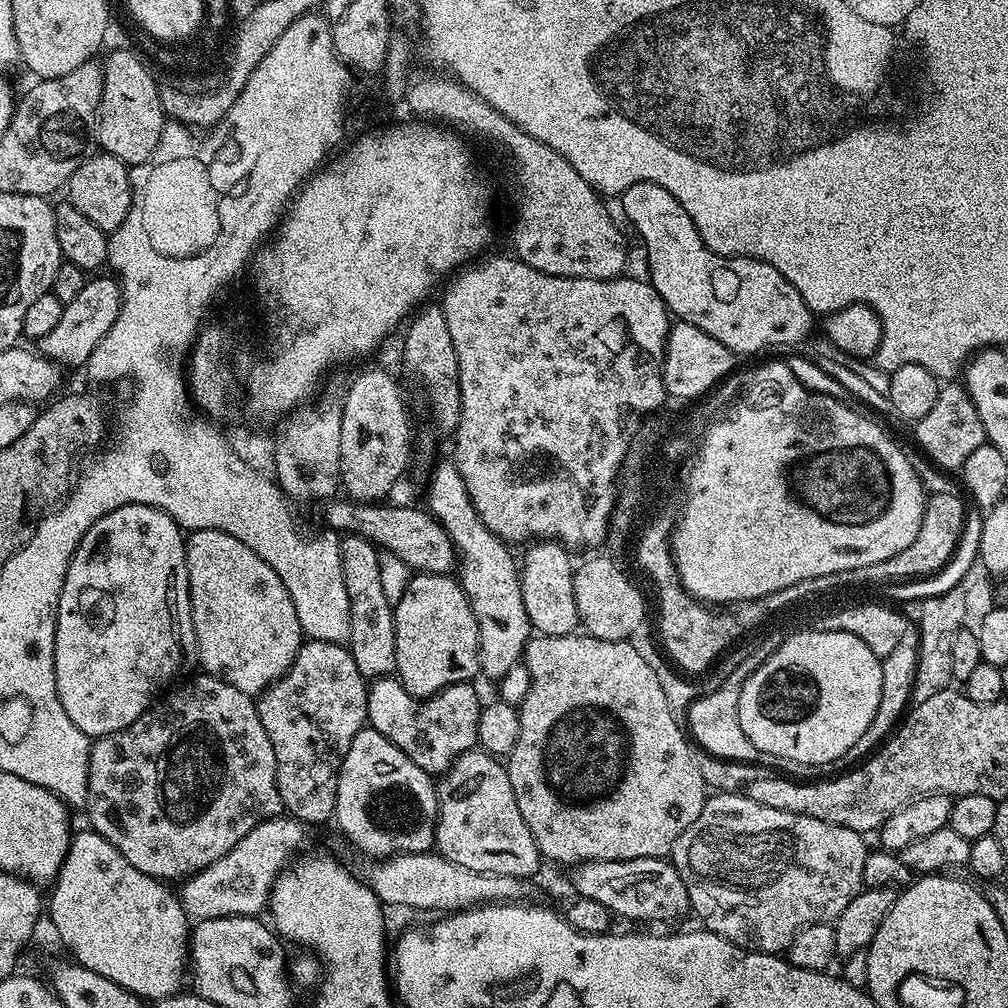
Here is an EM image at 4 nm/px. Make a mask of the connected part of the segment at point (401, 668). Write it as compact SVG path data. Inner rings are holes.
M430 572L413 575L402 598L395 601L394 611L395 675L411 696L432 696L444 688L477 679L475 676L480 672L478 622L459 579Z

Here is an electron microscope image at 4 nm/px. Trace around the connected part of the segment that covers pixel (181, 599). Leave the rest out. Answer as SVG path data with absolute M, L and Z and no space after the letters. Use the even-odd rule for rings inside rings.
M131 504L98 518L98 522L94 522L94 526L90 526L90 530L86 530L82 542L76 547L74 558L66 570L66 582L62 586L62 594L58 598L56 607L54 666L56 667L56 689L58 698L62 702L62 710L66 710L70 722L74 722L74 726L78 726L78 730L82 730L82 734L86 734L89 738L114 734L118 730L130 726L130 722L134 722L147 708L152 707L154 701L161 695L160 687L163 684L171 685L173 683L171 680L179 672L184 672L191 664L197 663L196 635L188 597L185 543L185 533L174 522L174 518L170 518L170 514L150 506Z

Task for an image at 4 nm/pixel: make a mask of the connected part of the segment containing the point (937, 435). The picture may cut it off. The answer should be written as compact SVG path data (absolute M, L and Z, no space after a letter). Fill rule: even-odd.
M960 382L945 383L938 394L938 402L934 402L926 418L915 421L914 428L921 450L940 468L959 470L971 452L986 442L982 418L978 418L968 389Z

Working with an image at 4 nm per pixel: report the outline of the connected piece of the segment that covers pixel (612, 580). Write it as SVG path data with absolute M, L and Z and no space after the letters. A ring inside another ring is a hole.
M596 556L573 571L574 602L578 606L580 623L587 635L599 640L628 640L639 624L645 623L644 596L632 585L632 580L612 560Z

